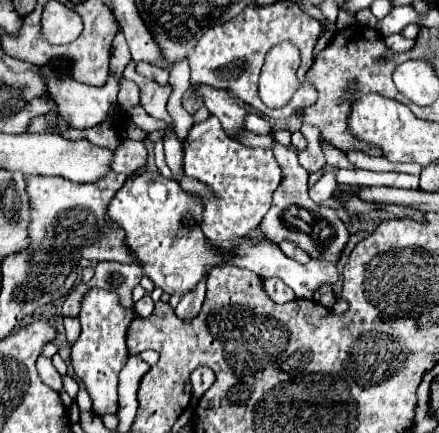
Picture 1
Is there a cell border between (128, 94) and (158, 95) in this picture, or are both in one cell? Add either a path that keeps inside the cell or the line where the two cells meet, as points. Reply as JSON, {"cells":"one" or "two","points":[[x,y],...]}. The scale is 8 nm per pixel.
{"cells":"two","points":[[123,76],[128,80],[134,81],[134,83],[138,85],[140,92],[140,104]]}

